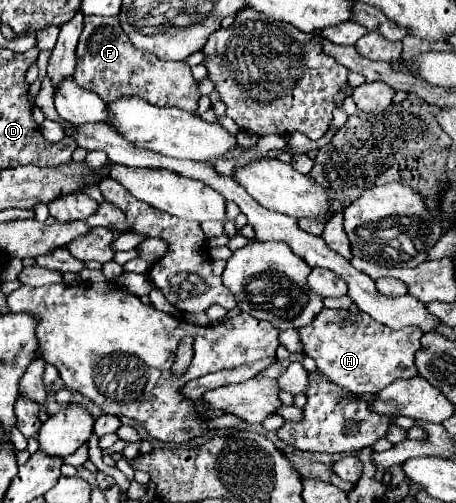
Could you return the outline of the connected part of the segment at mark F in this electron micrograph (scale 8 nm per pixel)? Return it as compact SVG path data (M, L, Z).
M85 16L83 34L77 44L77 68L73 78L77 86L95 92L105 102L115 102L123 96L139 96L155 106L175 106L195 112L201 96L187 62L167 62L149 52L137 50L117 18Z

